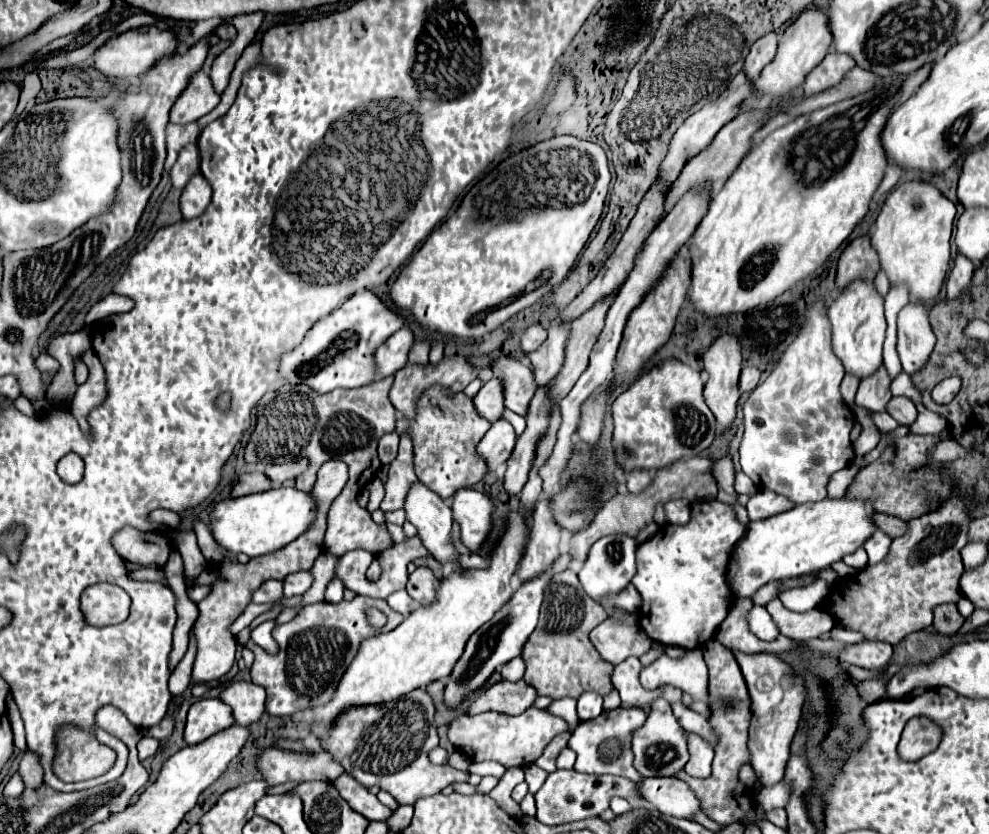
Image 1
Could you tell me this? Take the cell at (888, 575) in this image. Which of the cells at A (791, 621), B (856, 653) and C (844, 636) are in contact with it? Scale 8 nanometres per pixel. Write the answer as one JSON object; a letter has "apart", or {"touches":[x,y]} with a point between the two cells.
{"A":{"touches":[827,614]},"B":{"touches":[879,641]},"C":{"touches":[855,631]}}

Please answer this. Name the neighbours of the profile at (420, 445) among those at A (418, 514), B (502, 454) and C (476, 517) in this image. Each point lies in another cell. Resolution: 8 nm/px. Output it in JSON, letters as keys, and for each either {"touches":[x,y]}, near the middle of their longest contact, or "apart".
{"A":{"touches":[433,491]},"B":{"touches":[476,448]},"C":{"touches":[459,489]}}

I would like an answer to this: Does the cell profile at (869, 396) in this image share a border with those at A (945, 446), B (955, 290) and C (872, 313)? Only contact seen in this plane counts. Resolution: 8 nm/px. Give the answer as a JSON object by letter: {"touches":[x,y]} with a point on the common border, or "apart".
{"A":"apart","B":"apart","C":{"touches":[872,373]}}

